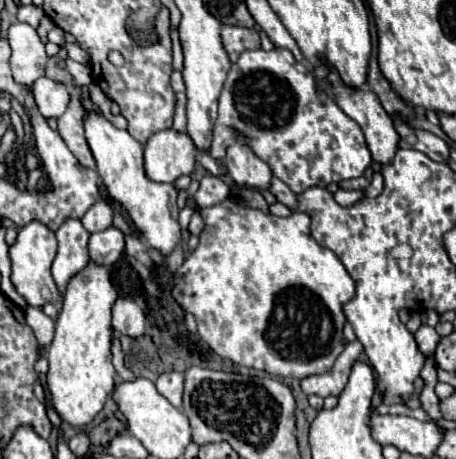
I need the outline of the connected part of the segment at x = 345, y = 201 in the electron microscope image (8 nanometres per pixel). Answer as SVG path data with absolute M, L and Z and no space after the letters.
M338 189L336 193L334 193L334 199L336 202L344 207L348 207L356 201L359 201L364 197L364 192L359 190L343 190Z

